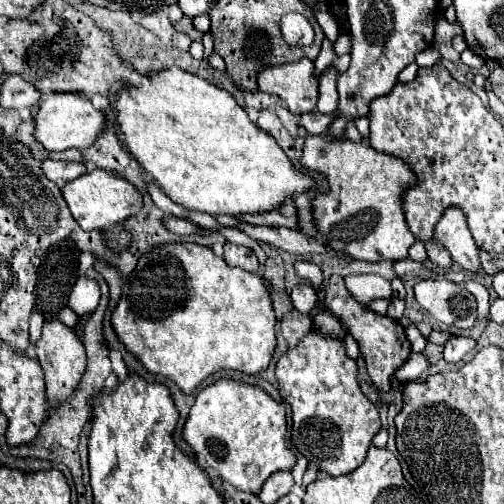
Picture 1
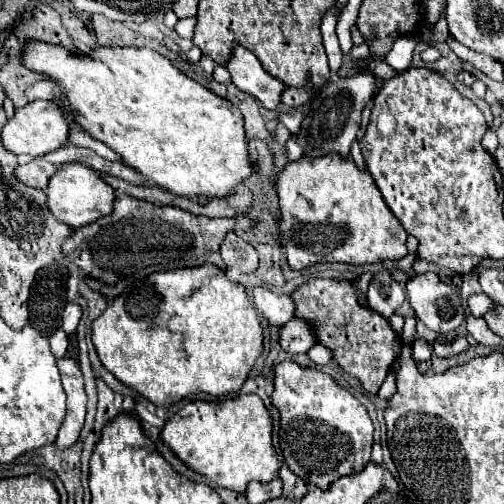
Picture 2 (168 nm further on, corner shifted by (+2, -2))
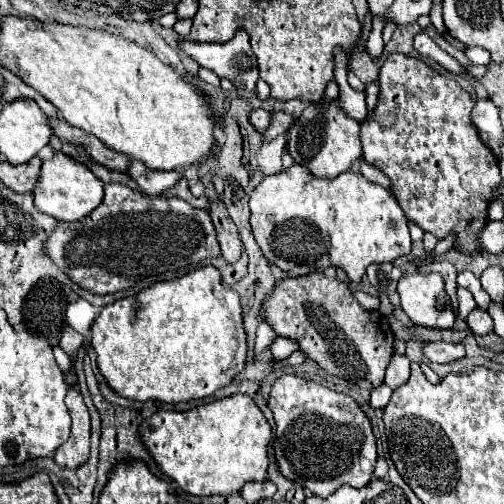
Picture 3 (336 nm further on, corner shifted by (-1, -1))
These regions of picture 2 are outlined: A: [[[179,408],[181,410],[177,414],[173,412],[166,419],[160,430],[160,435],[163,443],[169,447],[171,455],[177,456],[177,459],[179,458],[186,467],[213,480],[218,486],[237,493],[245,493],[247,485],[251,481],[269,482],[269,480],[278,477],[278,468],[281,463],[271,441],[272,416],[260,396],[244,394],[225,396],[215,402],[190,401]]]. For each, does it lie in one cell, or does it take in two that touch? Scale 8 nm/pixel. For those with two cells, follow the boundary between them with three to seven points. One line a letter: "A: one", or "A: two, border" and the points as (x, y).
A: one

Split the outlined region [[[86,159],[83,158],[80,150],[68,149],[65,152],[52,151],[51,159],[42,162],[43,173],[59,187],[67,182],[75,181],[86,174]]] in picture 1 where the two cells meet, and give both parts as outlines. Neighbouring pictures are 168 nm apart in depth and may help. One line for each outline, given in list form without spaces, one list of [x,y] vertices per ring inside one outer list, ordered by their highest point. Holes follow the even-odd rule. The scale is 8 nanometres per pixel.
[[[68,149],[65,152],[52,151],[50,160],[58,161],[75,161],[75,162],[86,162],[86,159],[83,158],[80,150]]]
[[[46,159],[42,162],[43,173],[59,187],[63,187],[67,182],[75,181],[86,174],[87,166],[84,162],[58,161]]]

